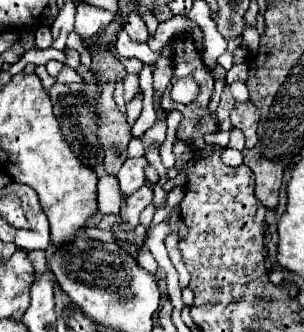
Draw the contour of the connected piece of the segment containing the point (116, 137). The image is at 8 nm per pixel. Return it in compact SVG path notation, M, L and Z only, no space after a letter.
M114 83L100 85L100 129L98 139L104 149L104 165L110 175L116 175L122 163L126 161L126 147L132 139L132 125L128 123L126 115L118 109L112 99Z

